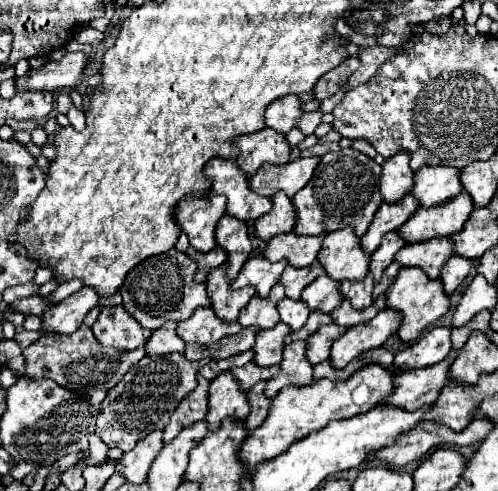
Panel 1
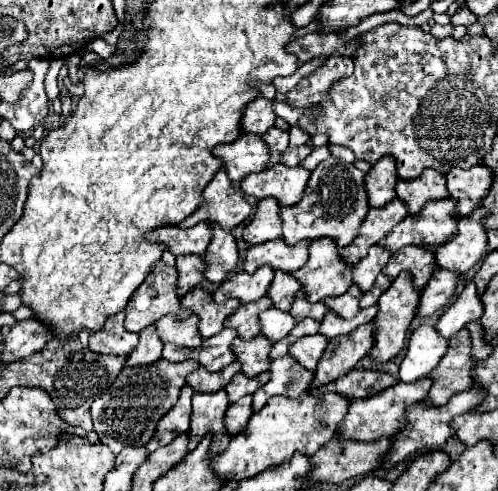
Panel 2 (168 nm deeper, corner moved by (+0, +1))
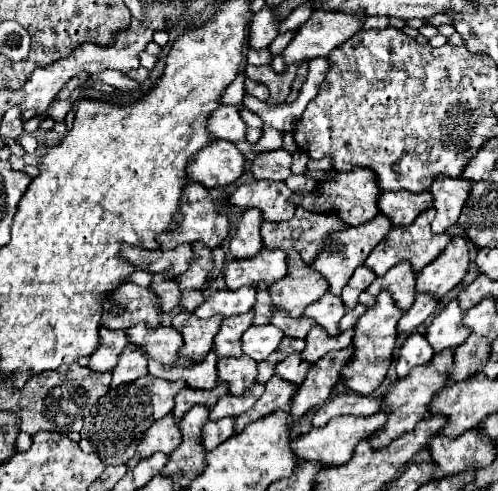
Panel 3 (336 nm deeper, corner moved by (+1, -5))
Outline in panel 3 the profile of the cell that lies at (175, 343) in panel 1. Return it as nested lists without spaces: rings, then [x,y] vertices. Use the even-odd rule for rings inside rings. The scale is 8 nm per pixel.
[[[127,346],[121,352],[119,362],[111,374],[113,374],[113,378],[111,378],[109,388],[129,384],[147,374],[147,358],[143,358],[143,354],[139,354],[139,350],[135,350],[135,346]]]

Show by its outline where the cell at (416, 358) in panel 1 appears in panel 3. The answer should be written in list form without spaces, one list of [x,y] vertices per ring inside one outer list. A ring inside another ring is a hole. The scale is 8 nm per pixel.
[[[411,334],[405,344],[399,348],[399,354],[397,354],[397,374],[399,378],[407,376],[411,368],[415,366],[421,366],[421,364],[427,364],[431,358],[433,358],[433,350],[429,348],[429,342],[421,336],[421,334]]]

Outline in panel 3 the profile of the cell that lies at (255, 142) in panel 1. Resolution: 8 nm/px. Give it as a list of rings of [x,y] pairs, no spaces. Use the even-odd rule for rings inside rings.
[[[213,140],[201,148],[187,164],[187,178],[205,188],[235,182],[245,172],[245,156],[233,142]]]

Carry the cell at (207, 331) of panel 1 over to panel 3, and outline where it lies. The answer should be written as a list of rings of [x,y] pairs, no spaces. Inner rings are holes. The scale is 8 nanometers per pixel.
[[[137,324],[125,330],[125,334],[127,334],[129,344],[135,344],[137,348],[143,350],[145,356],[159,360],[163,364],[175,362],[177,360],[175,350],[183,346],[183,340],[179,338],[179,334],[175,334],[175,330],[171,330],[171,326],[145,328],[143,324]]]

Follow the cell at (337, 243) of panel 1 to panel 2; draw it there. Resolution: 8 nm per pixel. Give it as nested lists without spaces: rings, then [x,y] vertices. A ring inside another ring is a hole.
[[[332,238],[312,240],[308,262],[294,276],[302,282],[302,290],[312,302],[344,294],[352,286],[352,266],[344,262],[340,246]]]

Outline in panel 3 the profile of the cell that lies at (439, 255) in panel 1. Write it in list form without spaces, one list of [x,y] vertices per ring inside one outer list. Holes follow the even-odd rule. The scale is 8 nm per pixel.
[[[399,262],[399,266],[393,266],[383,278],[375,278],[367,288],[371,296],[377,296],[381,290],[387,290],[393,296],[397,308],[409,310],[415,298],[415,272],[407,262]]]

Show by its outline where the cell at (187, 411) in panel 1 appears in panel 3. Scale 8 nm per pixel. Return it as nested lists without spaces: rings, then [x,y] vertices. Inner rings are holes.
[[[167,414],[167,418],[161,418],[155,422],[155,426],[151,426],[151,430],[147,430],[147,434],[143,434],[143,440],[137,446],[137,454],[141,458],[147,458],[155,452],[171,454],[175,446],[179,446],[179,424],[173,422],[171,414]]]

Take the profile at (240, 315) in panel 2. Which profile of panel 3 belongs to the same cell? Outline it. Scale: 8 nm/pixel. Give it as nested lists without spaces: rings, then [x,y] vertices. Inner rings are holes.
[[[253,312],[241,314],[241,316],[237,316],[237,320],[235,320],[235,316],[223,320],[223,328],[215,336],[215,346],[213,346],[219,358],[239,358],[243,354],[241,346],[239,346],[239,338],[251,326],[251,322],[253,322]]]

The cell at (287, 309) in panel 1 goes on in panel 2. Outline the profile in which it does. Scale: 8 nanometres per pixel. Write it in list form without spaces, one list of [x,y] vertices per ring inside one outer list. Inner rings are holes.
[[[272,306],[260,314],[260,326],[260,334],[266,334],[272,342],[278,342],[296,326],[296,318],[290,312]]]

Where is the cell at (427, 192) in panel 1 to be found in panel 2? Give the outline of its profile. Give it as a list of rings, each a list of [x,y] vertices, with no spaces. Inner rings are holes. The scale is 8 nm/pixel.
[[[426,168],[422,176],[414,180],[400,180],[396,184],[396,192],[398,192],[398,198],[406,202],[408,212],[416,214],[424,208],[426,202],[448,198],[446,176],[436,172],[434,168]]]

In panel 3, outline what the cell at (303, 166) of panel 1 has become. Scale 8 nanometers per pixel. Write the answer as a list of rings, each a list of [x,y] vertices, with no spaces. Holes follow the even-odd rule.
[[[249,182],[241,184],[231,196],[229,202],[243,210],[257,208],[267,222],[285,222],[295,214],[295,206],[289,204],[291,190],[285,182]]]

